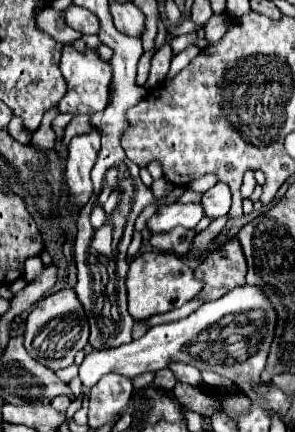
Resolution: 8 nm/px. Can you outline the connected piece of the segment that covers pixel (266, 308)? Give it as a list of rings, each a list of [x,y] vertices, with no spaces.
[[[245,284],[227,292],[215,302],[203,304],[197,312],[183,320],[153,326],[143,338],[133,340],[131,344],[123,344],[119,348],[109,348],[103,352],[93,350],[79,366],[79,378],[83,386],[95,386],[101,376],[109,372],[135,378],[143,372],[157,372],[173,360],[191,364],[199,370],[211,370],[229,380],[235,380],[249,399],[265,403],[253,389],[253,383],[258,383],[255,380],[259,380],[265,368],[271,340],[275,338],[275,328],[277,312],[265,292],[257,286]]]

